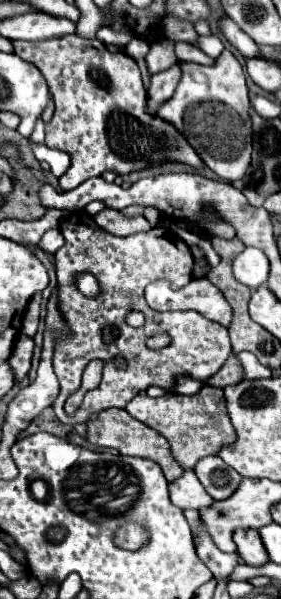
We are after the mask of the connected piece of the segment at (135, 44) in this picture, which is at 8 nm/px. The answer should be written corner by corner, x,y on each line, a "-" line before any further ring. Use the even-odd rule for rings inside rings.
134,37
125,47
125,52
133,59
143,59
150,50
148,41
-
144,50
144,51
142,51

